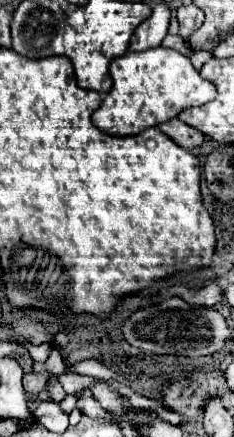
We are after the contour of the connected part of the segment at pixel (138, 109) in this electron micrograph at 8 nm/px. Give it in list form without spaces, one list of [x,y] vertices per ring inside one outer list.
[[[162,45],[114,57],[110,75],[114,85],[106,93],[102,105],[92,113],[94,125],[108,135],[138,135],[146,127],[170,121],[186,107],[204,105],[216,97],[214,83],[204,79],[186,55]]]

